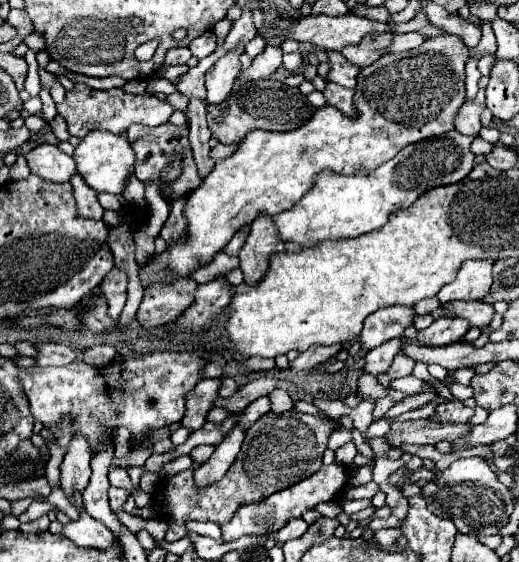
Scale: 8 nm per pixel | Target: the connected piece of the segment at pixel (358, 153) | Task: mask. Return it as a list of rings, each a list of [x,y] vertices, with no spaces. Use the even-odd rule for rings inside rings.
[[[433,37],[423,41],[419,48],[404,52],[387,53],[369,67],[361,69],[359,81],[355,87],[355,107],[357,119],[349,119],[335,107],[319,107],[313,117],[301,125],[301,129],[293,129],[289,133],[269,133],[263,129],[253,129],[245,135],[239,149],[215,163],[215,169],[207,179],[197,187],[185,205],[185,217],[189,221],[187,229],[187,245],[171,245],[167,253],[155,255],[149,265],[141,271],[139,279],[147,287],[159,281],[159,269],[175,269],[177,277],[187,277],[193,269],[207,265],[215,253],[219,253],[227,241],[237,233],[243,225],[249,225],[259,215],[275,215],[285,209],[291,209],[307,189],[311,189],[315,175],[323,169],[331,169],[341,175],[357,175],[369,173],[377,165],[393,159],[405,145],[443,135],[453,129],[455,115],[465,101],[465,63],[469,59],[469,49],[455,37]]]

